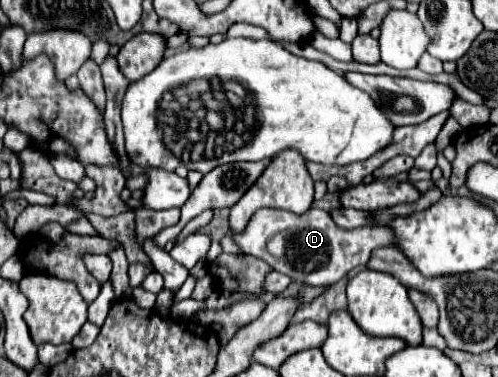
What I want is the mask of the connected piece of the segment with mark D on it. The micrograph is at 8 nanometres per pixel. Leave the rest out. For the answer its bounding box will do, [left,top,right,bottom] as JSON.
[226,208,394,286]

